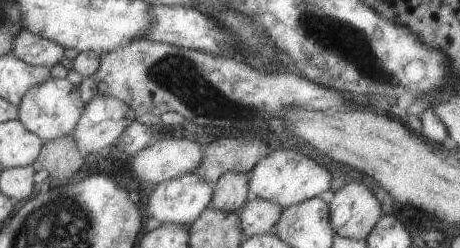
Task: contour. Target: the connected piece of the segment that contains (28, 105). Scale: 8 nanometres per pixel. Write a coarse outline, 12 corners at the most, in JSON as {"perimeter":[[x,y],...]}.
{"perimeter":[[67,78],[29,88],[18,120],[44,142],[72,135],[85,104]]}

